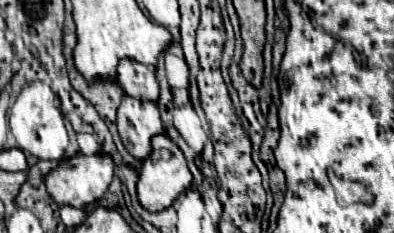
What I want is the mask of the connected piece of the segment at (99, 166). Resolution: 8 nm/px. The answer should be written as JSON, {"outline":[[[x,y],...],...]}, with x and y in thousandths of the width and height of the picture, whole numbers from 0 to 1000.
{"outline":[[[239,661],[239,670],[193,670],[162,704],[152,704],[137,738],[117,755],[117,807],[122,833],[137,850],[147,884],[183,884],[183,893],[213,893],[264,841],[289,755],[289,695],[279,670]]]}

